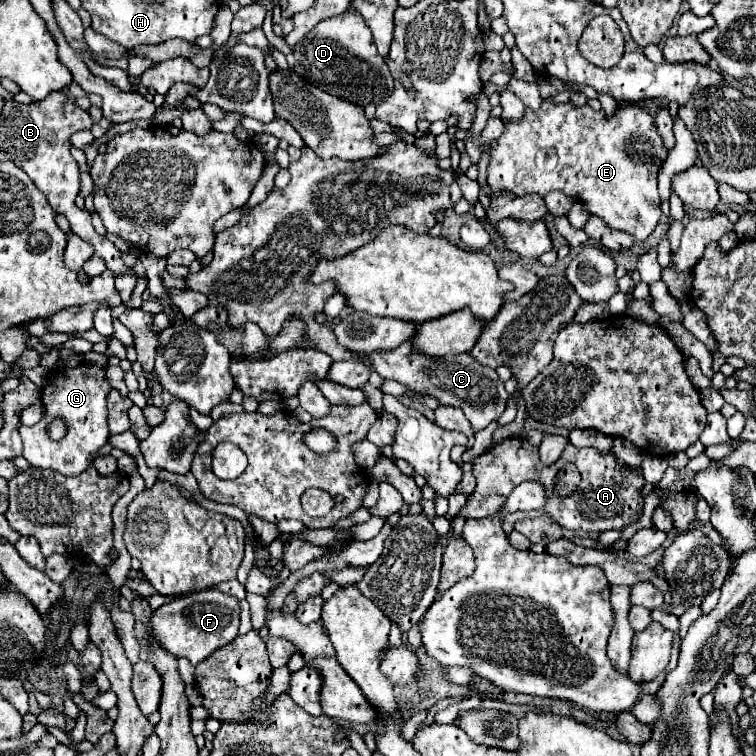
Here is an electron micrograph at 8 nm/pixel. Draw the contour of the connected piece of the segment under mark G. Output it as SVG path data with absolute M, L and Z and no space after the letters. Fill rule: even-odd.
M82 363L74 369L52 371L46 377L46 385L42 389L42 405L44 417L32 427L20 427L20 437L24 441L22 457L28 459L38 469L54 469L60 475L80 475L86 471L96 453L104 447L110 437L108 431L108 411L106 411L106 395L110 385L106 381L106 371L98 365ZM62 417L68 423L68 435L62 441L50 441L44 433L44 425L52 419Z

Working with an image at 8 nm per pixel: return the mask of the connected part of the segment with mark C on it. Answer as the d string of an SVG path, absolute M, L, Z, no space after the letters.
M404 341L400 347L384 353L374 353L372 357L364 357L372 363L372 367L384 377L384 379L396 379L398 383L408 385L414 391L438 397L444 405L454 405L464 411L468 421L472 423L474 431L484 429L490 421L498 419L502 415L508 393L504 389L504 383L500 381L498 373L490 367L478 365L468 353L462 355L446 355L446 357L428 357L422 353L416 353L410 345L410 341Z

